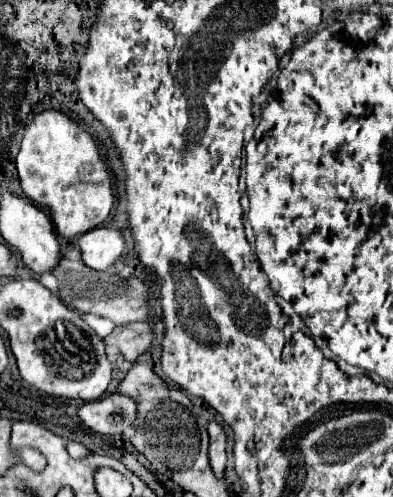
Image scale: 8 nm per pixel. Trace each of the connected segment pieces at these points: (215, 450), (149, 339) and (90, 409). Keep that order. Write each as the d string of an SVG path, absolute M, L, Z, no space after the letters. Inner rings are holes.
M208 422L208 434L210 434L210 464L214 468L216 476L224 476L224 468L226 468L226 432L222 428L222 424L218 422Z
M132 322L124 326L116 326L110 336L104 338L106 344L116 346L128 362L136 362L138 356L148 352L150 344L154 342L152 324L148 322Z
M108 394L100 400L84 402L78 410L80 420L98 434L124 434L136 420L136 402L126 394Z

